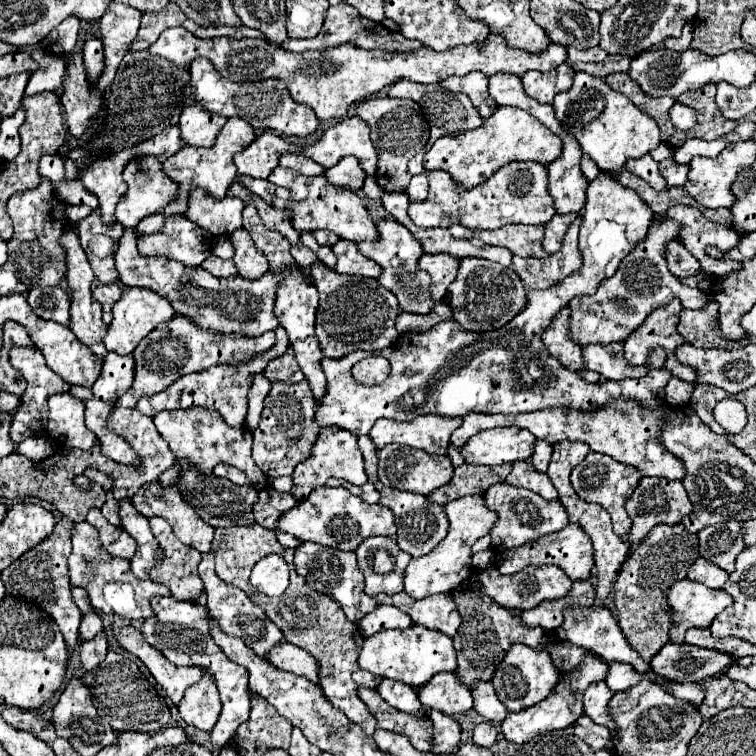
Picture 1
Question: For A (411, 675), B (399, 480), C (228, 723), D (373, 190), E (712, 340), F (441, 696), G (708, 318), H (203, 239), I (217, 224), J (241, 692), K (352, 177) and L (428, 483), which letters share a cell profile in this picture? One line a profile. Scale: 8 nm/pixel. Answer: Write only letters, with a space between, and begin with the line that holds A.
A
B L
C J
D
E G
F
H
I
K

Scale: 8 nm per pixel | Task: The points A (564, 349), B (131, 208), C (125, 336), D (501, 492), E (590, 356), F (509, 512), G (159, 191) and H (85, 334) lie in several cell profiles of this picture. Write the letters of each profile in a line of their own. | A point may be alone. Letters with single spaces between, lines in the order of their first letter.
A
B G
C
D F
E
H

